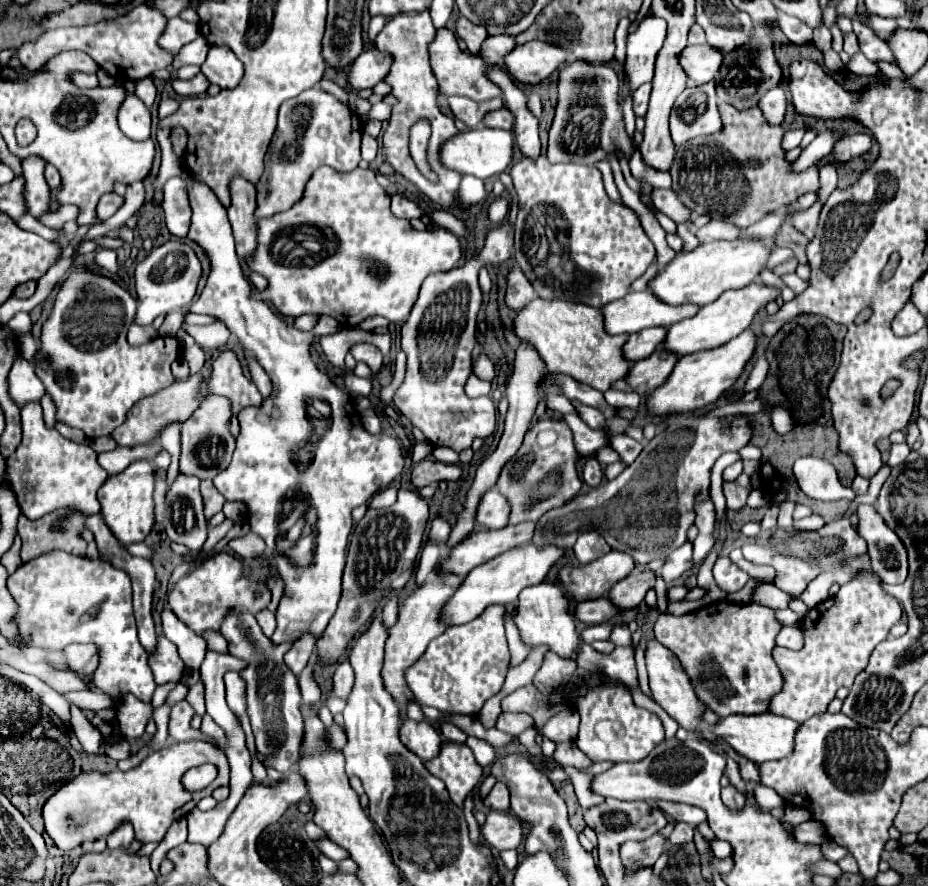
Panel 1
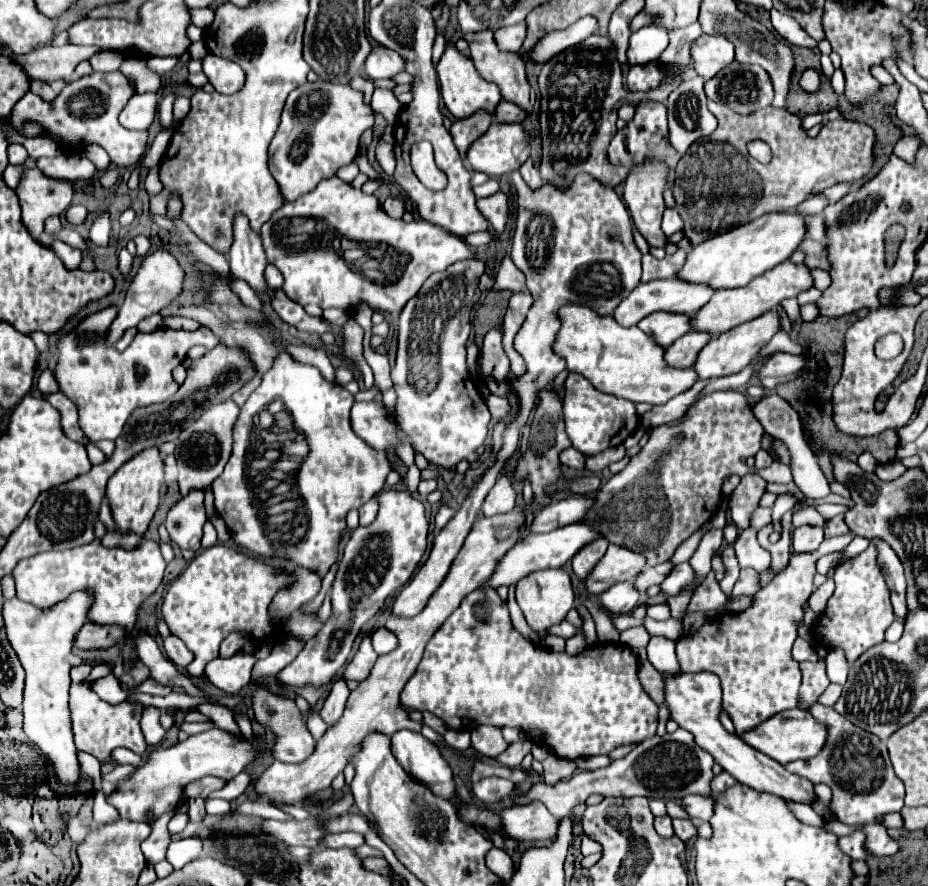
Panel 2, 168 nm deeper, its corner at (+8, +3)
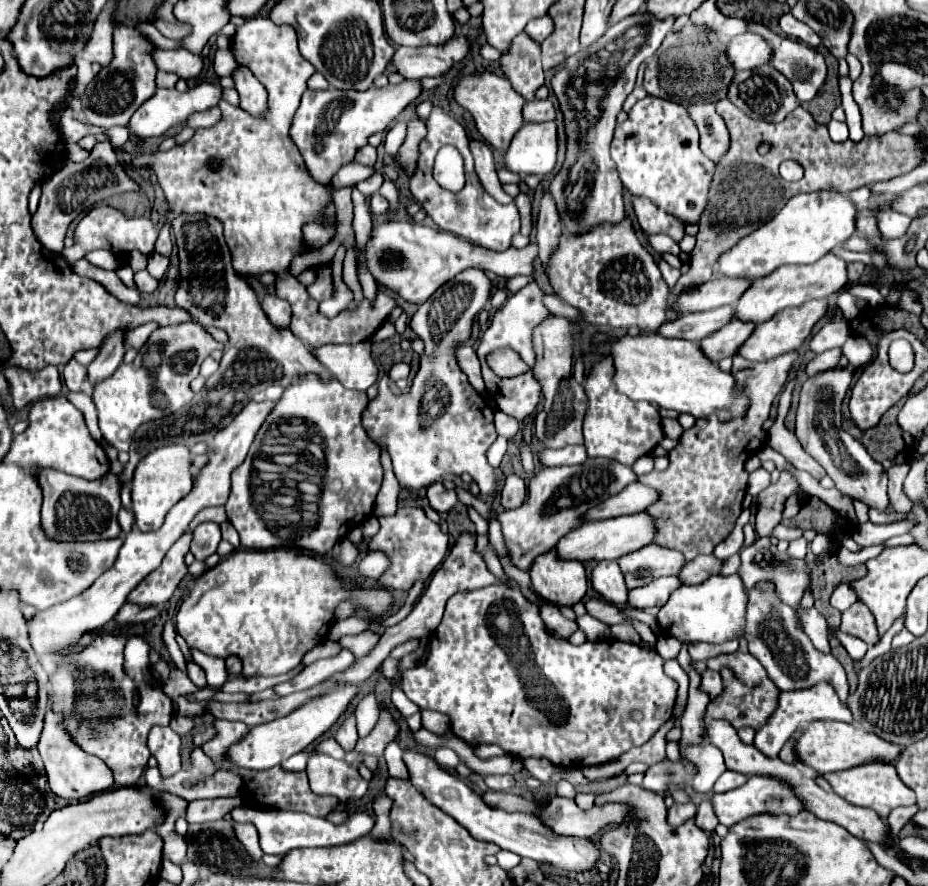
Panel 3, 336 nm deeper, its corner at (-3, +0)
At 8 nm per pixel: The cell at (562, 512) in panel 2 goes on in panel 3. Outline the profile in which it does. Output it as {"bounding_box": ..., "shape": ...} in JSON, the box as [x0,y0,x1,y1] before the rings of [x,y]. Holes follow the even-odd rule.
{"bounding_box":[587,483,659,521],"shape":[[[631,483],[619,495],[613,495],[611,499],[605,499],[597,507],[593,507],[587,513],[587,519],[597,521],[597,519],[609,519],[609,517],[619,517],[627,513],[641,513],[657,499],[659,499],[659,491],[641,483]]]}

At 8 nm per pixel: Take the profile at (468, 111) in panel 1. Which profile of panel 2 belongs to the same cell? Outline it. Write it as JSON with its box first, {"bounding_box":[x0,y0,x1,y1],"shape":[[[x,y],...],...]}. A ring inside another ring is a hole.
{"bounding_box":[450,112,492,154],"shape":[[[476,112],[476,116],[468,116],[468,120],[456,120],[450,128],[450,134],[454,138],[454,144],[460,154],[468,150],[468,146],[482,136],[482,132],[492,124],[492,116],[484,112]]]}

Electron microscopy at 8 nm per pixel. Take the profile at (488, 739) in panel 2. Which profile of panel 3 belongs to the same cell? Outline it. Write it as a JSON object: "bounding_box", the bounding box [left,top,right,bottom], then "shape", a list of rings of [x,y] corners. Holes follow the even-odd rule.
{"bounding_box":[475,745,505,759],"shape":[[[479,745],[479,747],[475,747],[475,755],[479,759],[491,759],[495,755],[505,755],[505,751],[501,747],[495,747],[495,745]]]}

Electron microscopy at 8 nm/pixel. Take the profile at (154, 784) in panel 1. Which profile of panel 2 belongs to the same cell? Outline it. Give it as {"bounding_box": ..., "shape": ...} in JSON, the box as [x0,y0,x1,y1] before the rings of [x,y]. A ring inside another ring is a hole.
{"bounding_box":[110,728,258,824],"shape":[[[212,728],[208,732],[190,736],[184,742],[178,742],[170,748],[158,748],[148,754],[148,758],[124,780],[116,784],[116,790],[110,794],[110,802],[120,812],[120,818],[132,822],[152,824],[166,812],[174,812],[186,798],[186,786],[204,776],[216,776],[222,780],[232,780],[238,772],[244,770],[258,756],[254,744],[240,742],[236,736]]]}

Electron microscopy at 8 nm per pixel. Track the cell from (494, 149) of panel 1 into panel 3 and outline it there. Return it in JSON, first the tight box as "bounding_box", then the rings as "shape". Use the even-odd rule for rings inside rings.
{"bounding_box":[505,123,557,175],"shape":[[[525,123],[507,149],[505,167],[523,175],[547,175],[557,161],[557,123]]]}

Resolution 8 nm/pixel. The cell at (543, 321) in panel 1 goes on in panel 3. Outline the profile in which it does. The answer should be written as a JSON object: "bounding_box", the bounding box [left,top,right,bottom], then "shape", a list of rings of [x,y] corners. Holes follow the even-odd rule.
{"bounding_box":[611,333,749,421],"shape":[[[647,333],[629,337],[625,335],[619,343],[611,345],[611,355],[615,359],[615,385],[621,393],[625,393],[633,401],[649,401],[657,403],[663,409],[675,409],[677,413],[689,413],[695,419],[717,415],[719,421],[731,421],[735,417],[743,417],[749,407],[749,395],[745,389],[735,389],[735,377],[719,369],[717,363],[703,355],[697,341],[671,339],[659,333]]]}

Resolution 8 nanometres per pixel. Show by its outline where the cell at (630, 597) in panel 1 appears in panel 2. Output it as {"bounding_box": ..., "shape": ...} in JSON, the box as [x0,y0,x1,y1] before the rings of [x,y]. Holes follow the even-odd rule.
{"bounding_box":[632,562,672,592],"shape":[[[662,562],[658,566],[644,568],[644,572],[640,572],[640,576],[636,576],[636,580],[632,580],[632,584],[636,584],[638,592],[646,592],[650,586],[664,582],[664,578],[668,576],[670,570],[672,570],[670,562]]]}

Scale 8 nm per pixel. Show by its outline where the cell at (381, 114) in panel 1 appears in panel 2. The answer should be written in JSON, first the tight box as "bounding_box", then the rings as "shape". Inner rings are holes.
{"bounding_box":[372,90,400,124],"shape":[[[374,90],[374,96],[372,96],[372,110],[380,116],[386,118],[388,124],[394,124],[398,112],[400,112],[400,102],[394,98],[392,92],[386,92],[386,90]]]}

